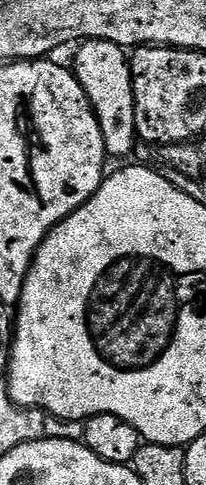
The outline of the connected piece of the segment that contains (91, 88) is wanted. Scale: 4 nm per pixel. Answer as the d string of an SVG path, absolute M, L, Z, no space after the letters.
M87 40L78 47L75 54L73 73L85 88L95 110L97 120L101 124L103 139L107 145L107 153L112 159L127 160L137 147L135 133L135 101L133 100L133 82L131 80L131 63L124 47L109 40Z

